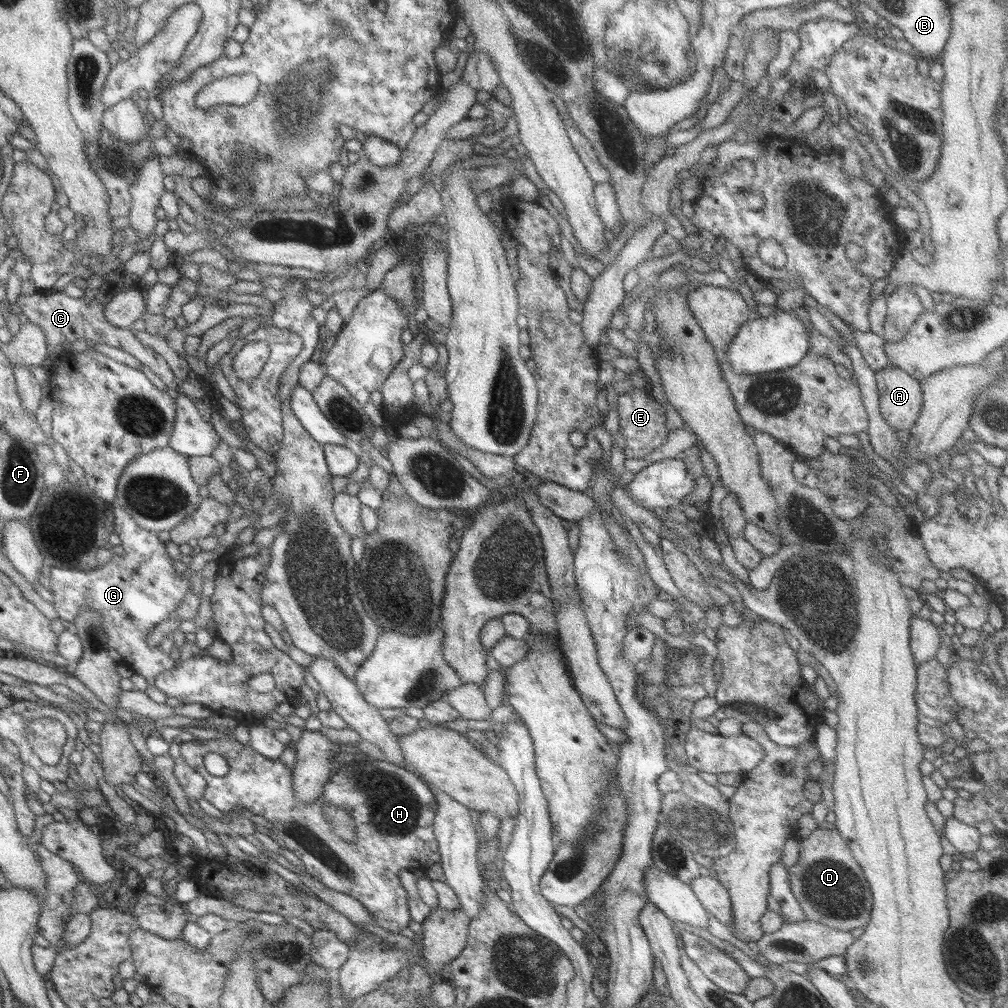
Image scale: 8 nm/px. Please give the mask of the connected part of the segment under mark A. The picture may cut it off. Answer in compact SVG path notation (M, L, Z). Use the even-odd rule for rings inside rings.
M888 366L875 371L874 376L878 394L878 407L881 418L885 419L887 425L896 432L899 429L908 429L915 423L919 409L921 409L921 387L920 380L909 376L901 369Z

